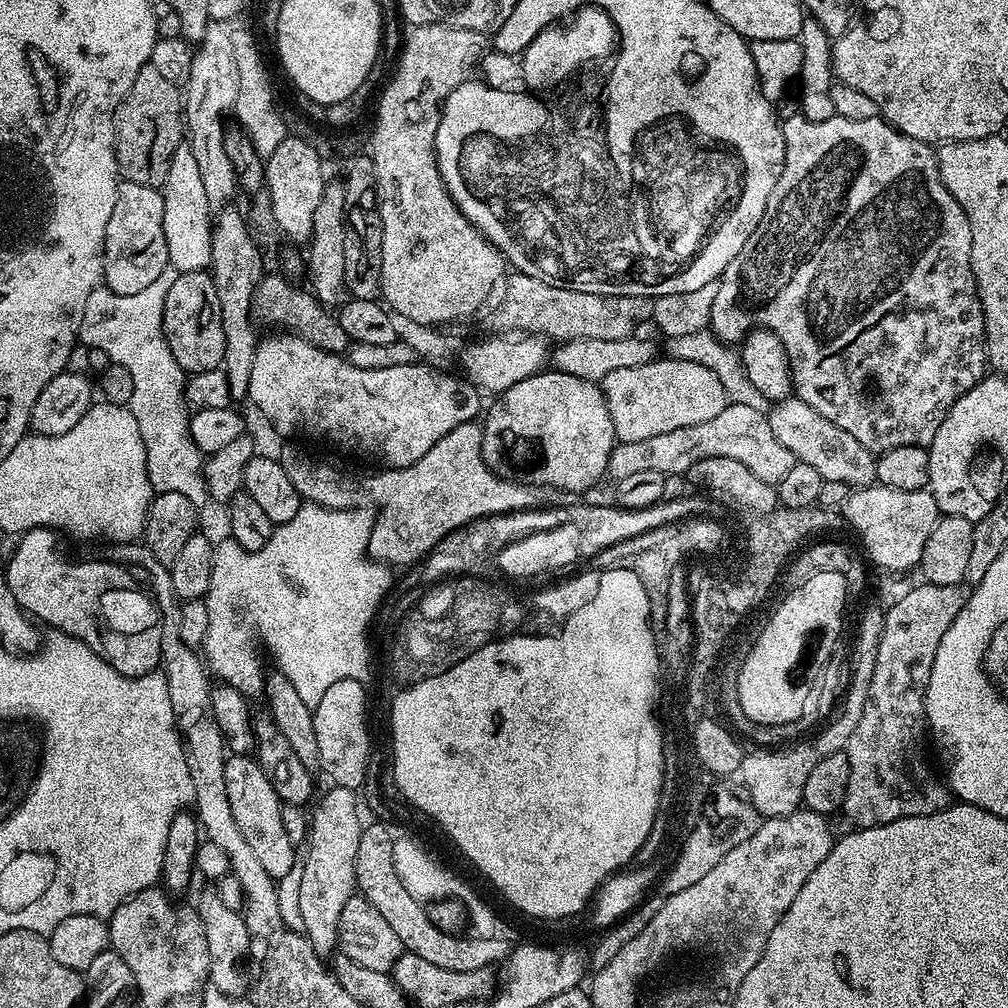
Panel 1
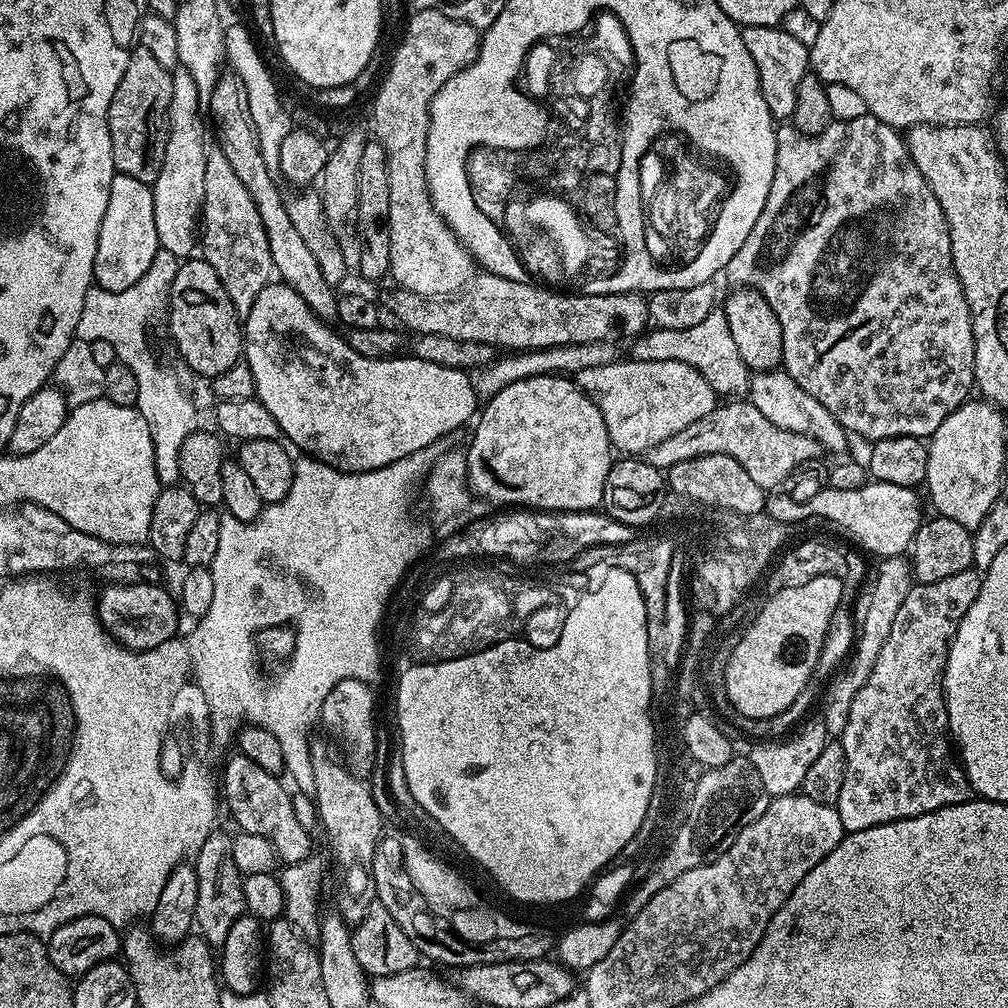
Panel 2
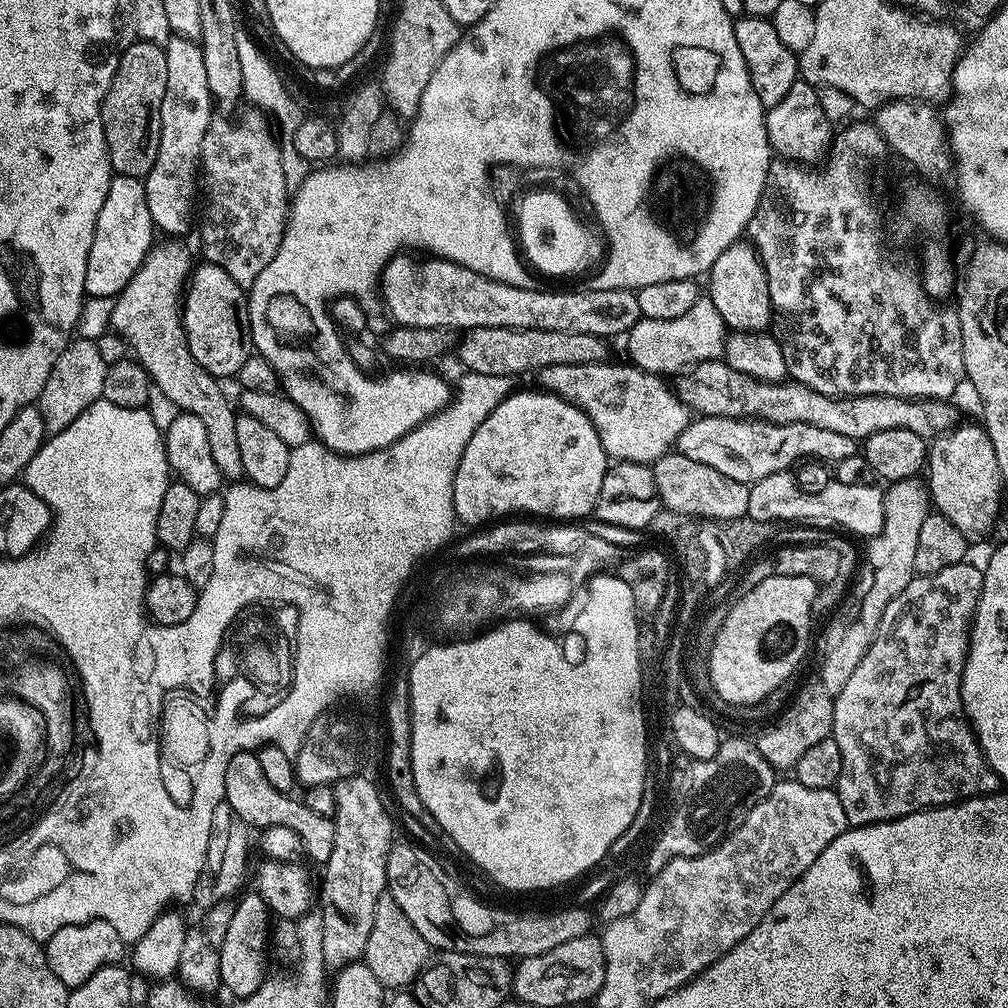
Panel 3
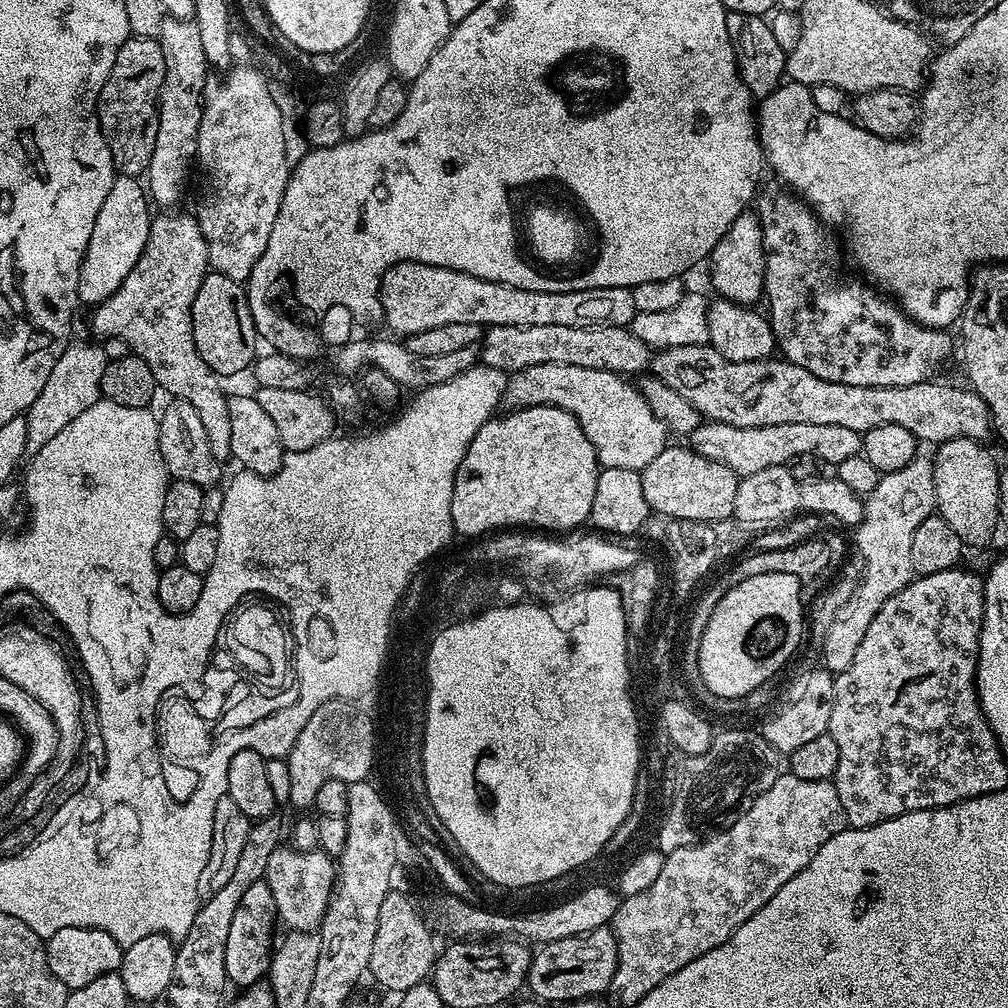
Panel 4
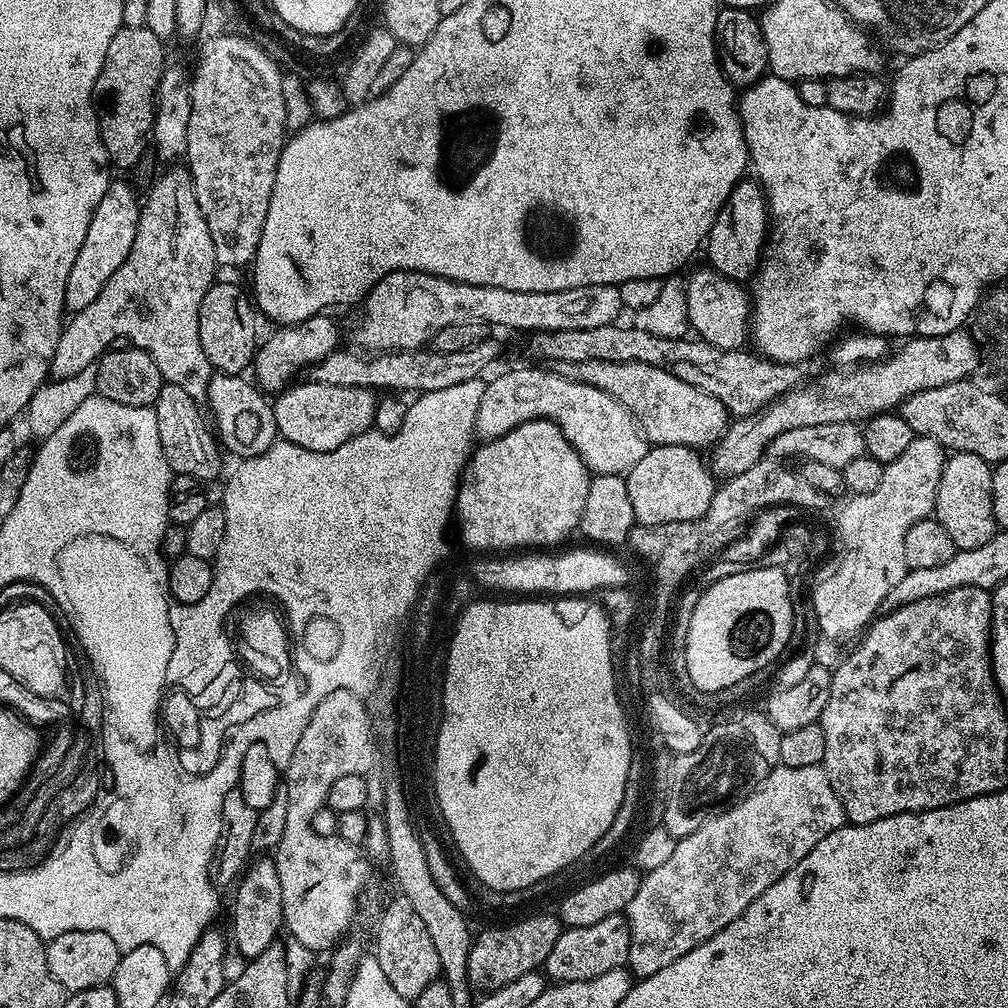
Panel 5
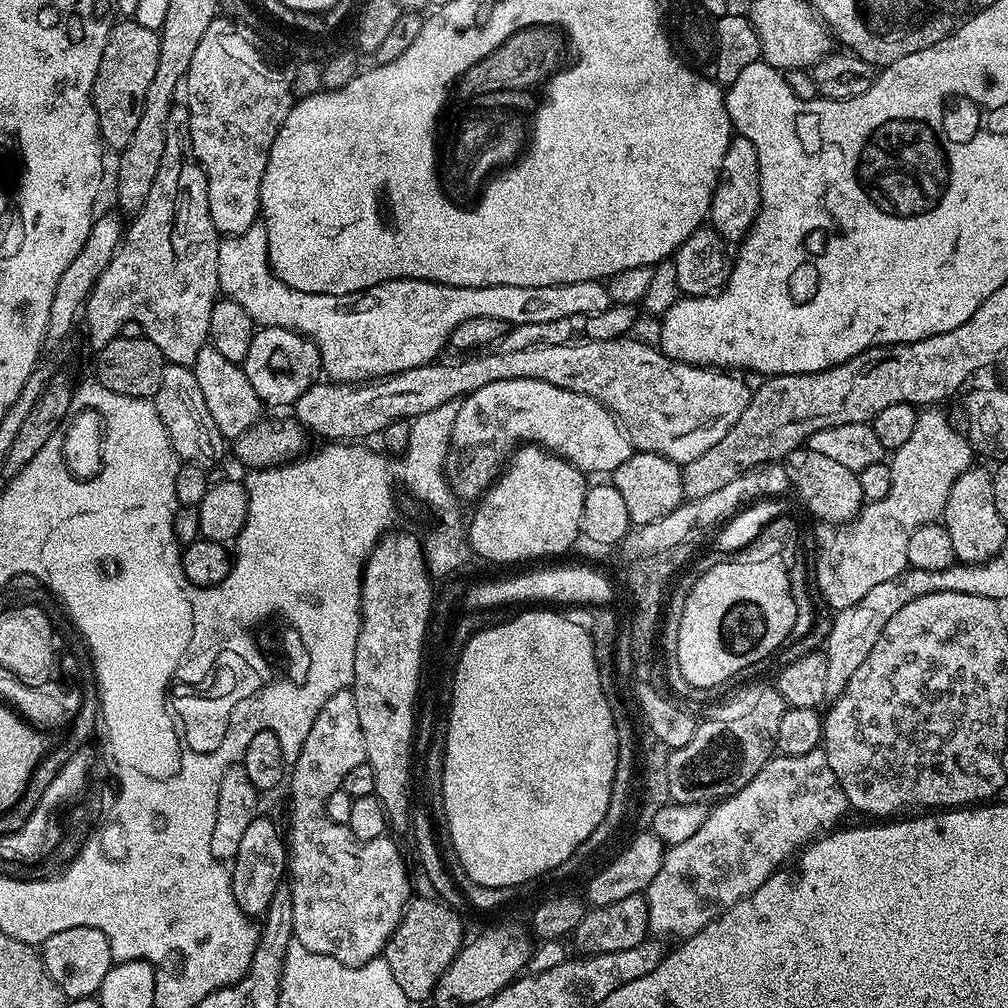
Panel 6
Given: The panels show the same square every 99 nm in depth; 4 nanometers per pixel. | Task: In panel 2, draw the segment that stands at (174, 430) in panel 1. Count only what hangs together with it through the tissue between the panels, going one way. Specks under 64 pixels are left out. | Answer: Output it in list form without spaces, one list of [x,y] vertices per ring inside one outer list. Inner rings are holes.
[[[160,247],[154,262],[150,262],[150,270],[146,270],[146,274],[142,274],[134,286],[121,292],[95,286],[89,288],[76,327],[76,336],[81,340],[91,342],[102,339],[110,342],[114,346],[117,361],[134,370],[134,378],[138,378],[138,402],[135,407],[142,418],[146,418],[146,426],[150,426],[150,438],[154,442],[154,466],[164,486],[175,485],[180,480],[182,442],[186,442],[191,432],[198,428],[195,402],[184,393],[179,378],[166,365],[160,364],[148,341],[148,323],[159,308],[161,311],[180,266],[181,261],[177,256]]]

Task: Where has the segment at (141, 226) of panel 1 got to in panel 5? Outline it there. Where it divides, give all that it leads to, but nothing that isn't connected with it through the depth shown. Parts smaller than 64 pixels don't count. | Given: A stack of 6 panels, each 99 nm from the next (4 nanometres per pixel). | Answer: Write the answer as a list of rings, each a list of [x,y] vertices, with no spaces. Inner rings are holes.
[[[116,183],[109,187],[102,202],[98,202],[94,218],[90,218],[90,230],[86,230],[86,242],[82,242],[82,250],[78,250],[78,258],[74,258],[74,266],[70,266],[70,274],[66,278],[64,306],[69,313],[86,310],[86,306],[102,294],[102,286],[106,286],[114,270],[126,262],[134,246],[141,207],[141,201],[136,201],[135,194],[126,185]]]

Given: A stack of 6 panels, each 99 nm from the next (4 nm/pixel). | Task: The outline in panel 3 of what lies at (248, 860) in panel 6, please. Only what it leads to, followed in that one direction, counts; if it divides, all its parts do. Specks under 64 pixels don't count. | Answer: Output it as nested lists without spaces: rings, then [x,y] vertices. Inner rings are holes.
[[[245,891],[235,901],[229,930],[221,943],[220,982],[223,991],[228,991],[232,998],[254,994],[266,979],[264,963],[267,962],[268,950],[270,951],[270,913],[259,891],[251,891]]]

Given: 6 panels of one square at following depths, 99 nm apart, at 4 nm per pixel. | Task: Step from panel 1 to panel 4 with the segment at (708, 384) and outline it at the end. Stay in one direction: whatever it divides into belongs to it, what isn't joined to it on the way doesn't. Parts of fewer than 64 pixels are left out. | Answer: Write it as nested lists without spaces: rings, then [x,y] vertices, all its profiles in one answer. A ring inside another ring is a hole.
[[[547,364],[546,366],[530,366],[521,372],[513,372],[508,376],[508,385],[504,391],[503,403],[509,409],[529,408],[539,404],[549,404],[555,408],[565,408],[571,416],[582,426],[586,438],[590,440],[590,446],[596,451],[600,460],[601,469],[617,467],[623,470],[640,472],[647,464],[654,462],[658,454],[666,447],[666,429],[662,421],[650,410],[646,398],[640,393],[635,383],[625,378],[618,372],[606,370],[590,370],[586,366],[558,366]]]

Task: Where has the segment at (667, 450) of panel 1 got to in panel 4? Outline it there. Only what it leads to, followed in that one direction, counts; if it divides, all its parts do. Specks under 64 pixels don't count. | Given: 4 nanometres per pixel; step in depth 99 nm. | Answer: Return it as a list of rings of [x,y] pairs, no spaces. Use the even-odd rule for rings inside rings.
[[[715,422],[701,423],[690,433],[690,447],[695,452],[727,466],[737,477],[743,478],[771,464],[787,465],[796,455],[814,454],[820,462],[829,460],[837,466],[844,459],[861,455],[861,433],[847,426],[814,426],[813,424],[783,424],[765,428],[739,428]]]

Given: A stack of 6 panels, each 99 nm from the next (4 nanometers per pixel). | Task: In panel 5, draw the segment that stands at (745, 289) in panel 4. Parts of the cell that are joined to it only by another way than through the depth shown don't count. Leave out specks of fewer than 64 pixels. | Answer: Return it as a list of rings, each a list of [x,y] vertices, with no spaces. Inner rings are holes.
[[[745,178],[732,187],[724,209],[708,231],[706,241],[707,261],[711,267],[737,282],[744,282],[748,275],[749,279],[757,271],[770,232],[770,209],[766,203],[766,193],[755,179],[751,179]]]

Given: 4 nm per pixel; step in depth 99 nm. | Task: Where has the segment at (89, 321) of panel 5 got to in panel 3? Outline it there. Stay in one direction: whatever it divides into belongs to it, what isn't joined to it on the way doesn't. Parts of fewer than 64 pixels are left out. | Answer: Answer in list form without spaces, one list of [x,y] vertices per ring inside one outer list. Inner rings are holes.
[[[164,242],[161,246],[153,247],[148,257],[144,259],[144,265],[136,271],[134,278],[130,278],[128,285],[120,291],[112,304],[110,328],[113,333],[124,339],[131,355],[139,360],[140,364],[148,371],[148,378],[154,387],[162,390],[170,402],[174,402],[180,412],[189,412],[198,418],[206,426],[206,439],[210,441],[210,454],[214,457],[218,470],[224,475],[225,481],[240,482],[245,479],[242,466],[242,453],[238,447],[238,426],[236,425],[237,413],[232,412],[232,404],[224,397],[220,389],[221,381],[210,375],[190,354],[190,346],[186,342],[186,330],[182,315],[182,297],[186,291],[186,281],[190,276],[190,263],[188,264],[188,252],[180,242]]]

